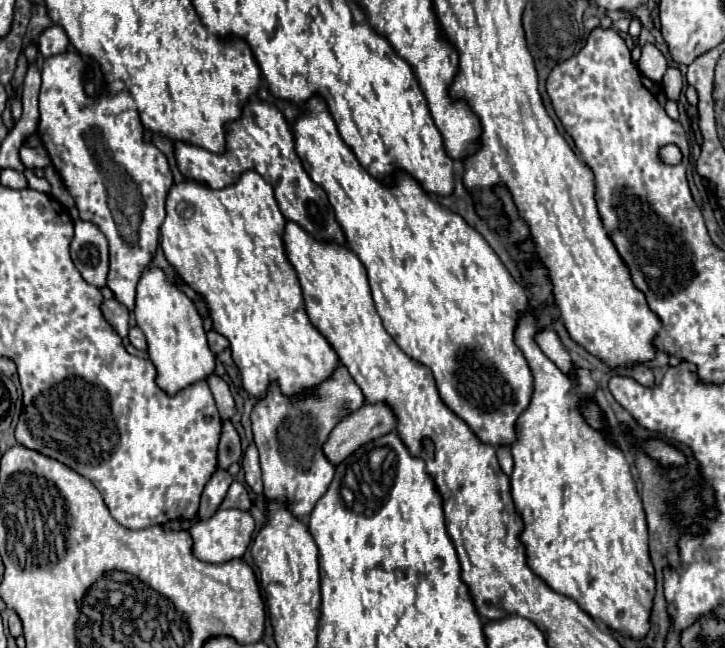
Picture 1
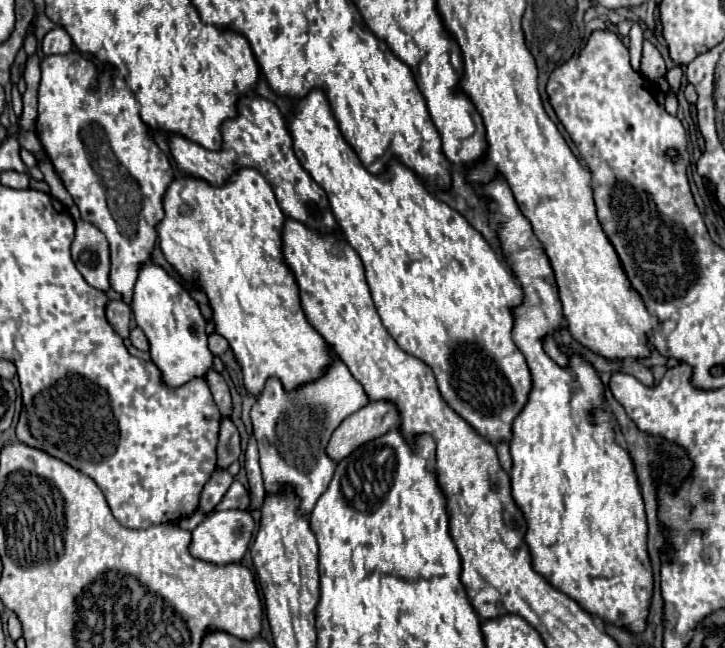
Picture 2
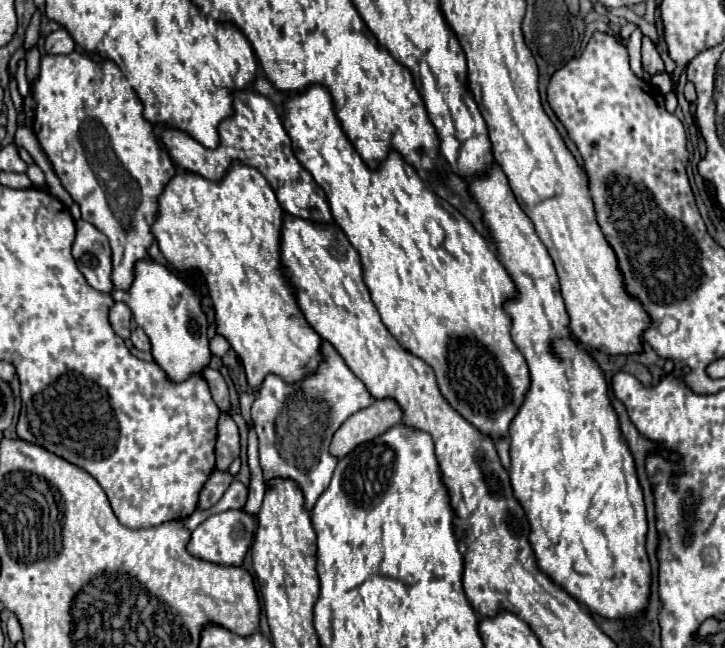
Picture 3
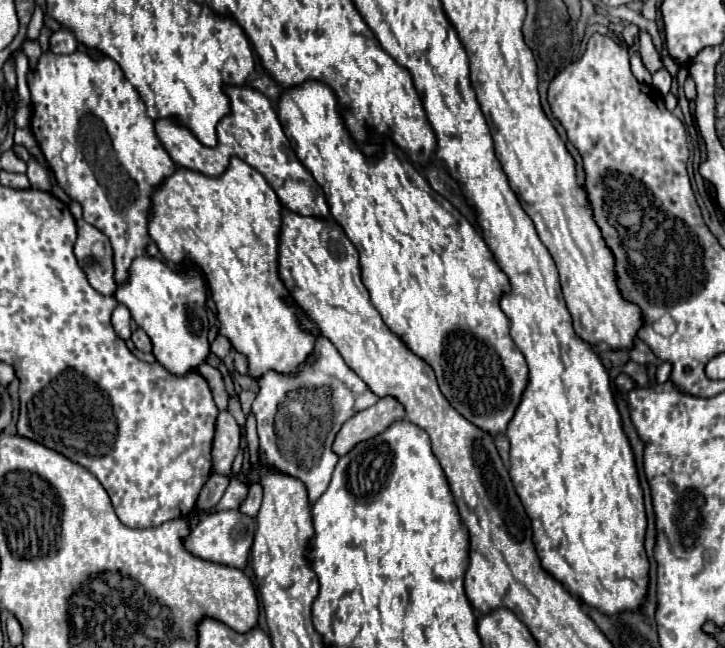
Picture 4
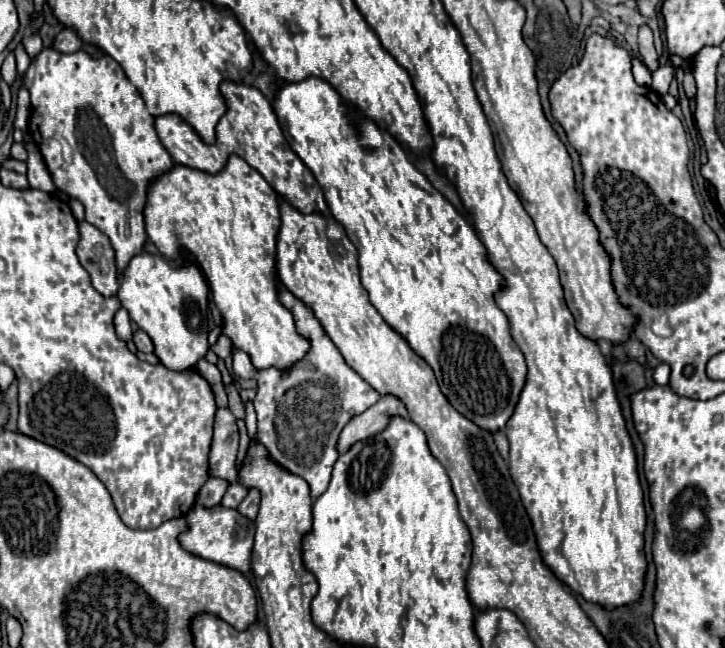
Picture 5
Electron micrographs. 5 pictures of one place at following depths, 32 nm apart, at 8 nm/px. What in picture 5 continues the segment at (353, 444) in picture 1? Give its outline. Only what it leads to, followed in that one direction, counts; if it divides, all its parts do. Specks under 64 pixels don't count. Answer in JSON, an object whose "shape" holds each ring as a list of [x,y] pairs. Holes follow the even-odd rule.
{"shape":[[[392,394],[382,396],[382,400],[378,400],[374,406],[370,406],[366,412],[362,412],[360,416],[356,416],[354,420],[350,420],[346,424],[346,428],[340,434],[338,440],[338,450],[346,452],[346,448],[350,448],[350,444],[358,442],[358,440],[366,440],[378,432],[382,432],[382,428],[386,428],[390,414],[408,418],[408,410],[404,406],[402,400],[398,400]]]}

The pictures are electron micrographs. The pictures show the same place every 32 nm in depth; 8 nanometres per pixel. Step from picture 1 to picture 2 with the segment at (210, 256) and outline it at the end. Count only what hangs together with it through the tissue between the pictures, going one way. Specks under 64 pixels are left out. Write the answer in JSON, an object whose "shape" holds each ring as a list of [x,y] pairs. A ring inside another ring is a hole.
{"shape":[[[238,168],[222,186],[214,186],[202,178],[182,176],[172,180],[166,188],[162,208],[164,218],[156,224],[160,250],[184,280],[196,282],[206,292],[214,310],[216,332],[230,342],[242,366],[248,392],[254,396],[260,394],[270,376],[280,378],[284,388],[296,388],[298,384],[322,376],[324,368],[330,364],[330,350],[302,312],[298,284],[282,258],[284,214],[266,178],[256,168]]]}

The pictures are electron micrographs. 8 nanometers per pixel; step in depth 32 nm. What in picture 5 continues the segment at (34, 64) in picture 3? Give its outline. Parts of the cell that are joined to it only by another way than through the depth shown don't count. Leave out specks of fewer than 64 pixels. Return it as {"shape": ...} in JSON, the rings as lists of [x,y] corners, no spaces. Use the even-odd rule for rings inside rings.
{"shape":[[[40,32],[28,34],[22,42],[24,42],[24,48],[26,48],[26,52],[28,52],[30,58],[34,58],[42,50],[42,36],[40,36]]]}

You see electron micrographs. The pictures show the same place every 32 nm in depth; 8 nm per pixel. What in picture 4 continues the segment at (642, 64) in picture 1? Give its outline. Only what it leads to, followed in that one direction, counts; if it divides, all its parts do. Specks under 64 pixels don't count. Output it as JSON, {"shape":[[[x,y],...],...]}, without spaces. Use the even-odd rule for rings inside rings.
{"shape":[[[640,30],[640,56],[642,56],[642,62],[648,68],[648,72],[654,74],[656,70],[662,68],[662,60],[652,44],[652,36],[646,30]]]}

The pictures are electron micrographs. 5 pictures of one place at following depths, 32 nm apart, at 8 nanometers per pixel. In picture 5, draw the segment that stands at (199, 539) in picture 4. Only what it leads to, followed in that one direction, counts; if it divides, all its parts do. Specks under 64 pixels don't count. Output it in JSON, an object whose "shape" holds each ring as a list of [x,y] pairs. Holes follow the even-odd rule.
{"shape":[[[194,504],[192,510],[186,514],[186,532],[178,536],[180,546],[200,558],[218,562],[222,566],[234,568],[242,574],[250,572],[250,554],[252,554],[252,542],[254,542],[254,522],[246,520],[238,510],[224,508],[224,506],[212,506],[204,508],[200,504]]]}

